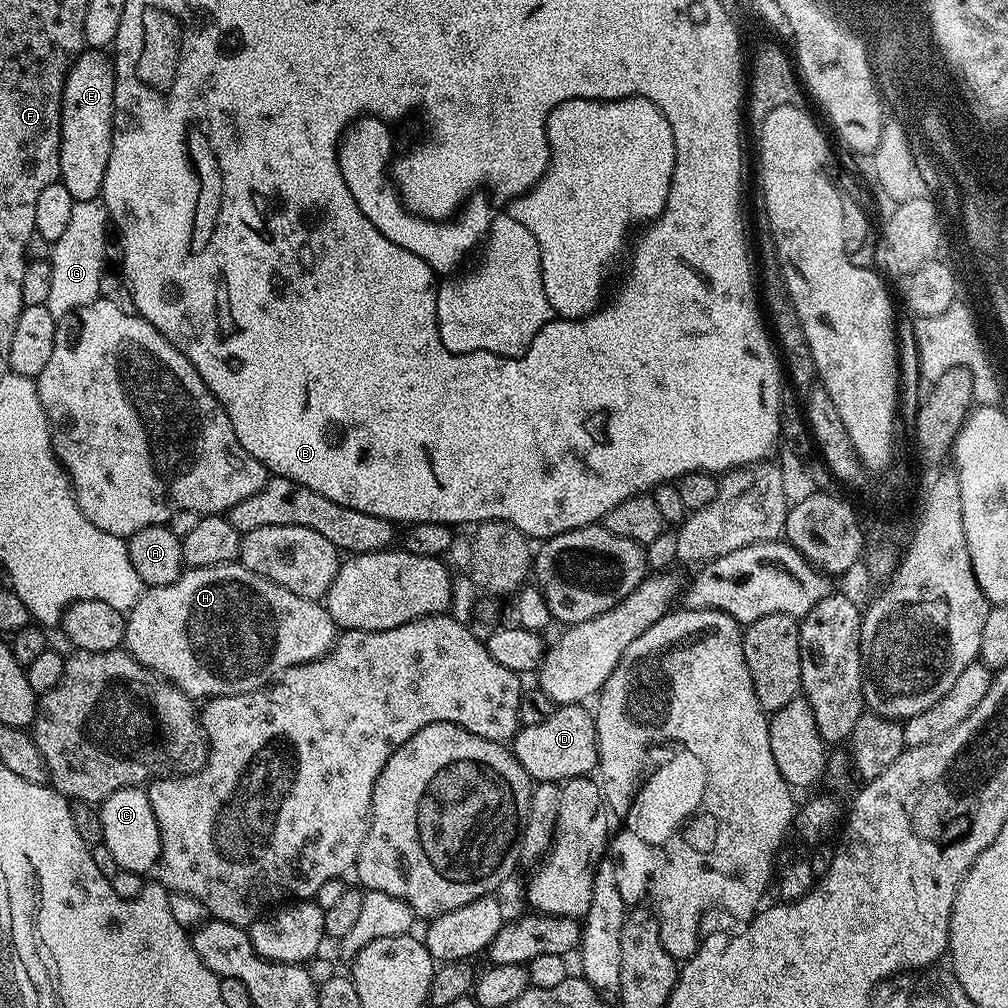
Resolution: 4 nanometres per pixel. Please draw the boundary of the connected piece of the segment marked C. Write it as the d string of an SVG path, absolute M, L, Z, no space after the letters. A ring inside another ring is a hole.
M143 787L114 790L114 794L100 801L98 811L102 818L103 844L120 870L148 874L159 865L162 838L158 834L158 818L154 818L150 798Z

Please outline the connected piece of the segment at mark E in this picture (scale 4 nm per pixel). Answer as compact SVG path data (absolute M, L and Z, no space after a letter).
M85 50L70 66L62 94L60 111L60 178L59 183L70 190L78 200L95 200L103 193L106 166L110 162L112 149L112 115L114 114L114 86L116 66L113 57L104 50Z

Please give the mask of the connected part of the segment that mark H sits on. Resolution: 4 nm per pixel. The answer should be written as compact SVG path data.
M237 562L234 564L215 564L205 568L188 568L180 573L177 580L170 582L170 586L145 587L141 591L138 602L127 613L124 621L123 647L135 660L142 662L142 666L154 670L162 678L169 680L176 688L182 689L187 696L211 698L261 691L265 686L271 685L273 681L283 676L287 668L317 660L319 656L327 654L332 649L332 645L335 644L337 635L336 623L332 621L330 614L324 609L323 603L302 598L298 594L262 578L262 574L254 574L254 570L246 570Z

